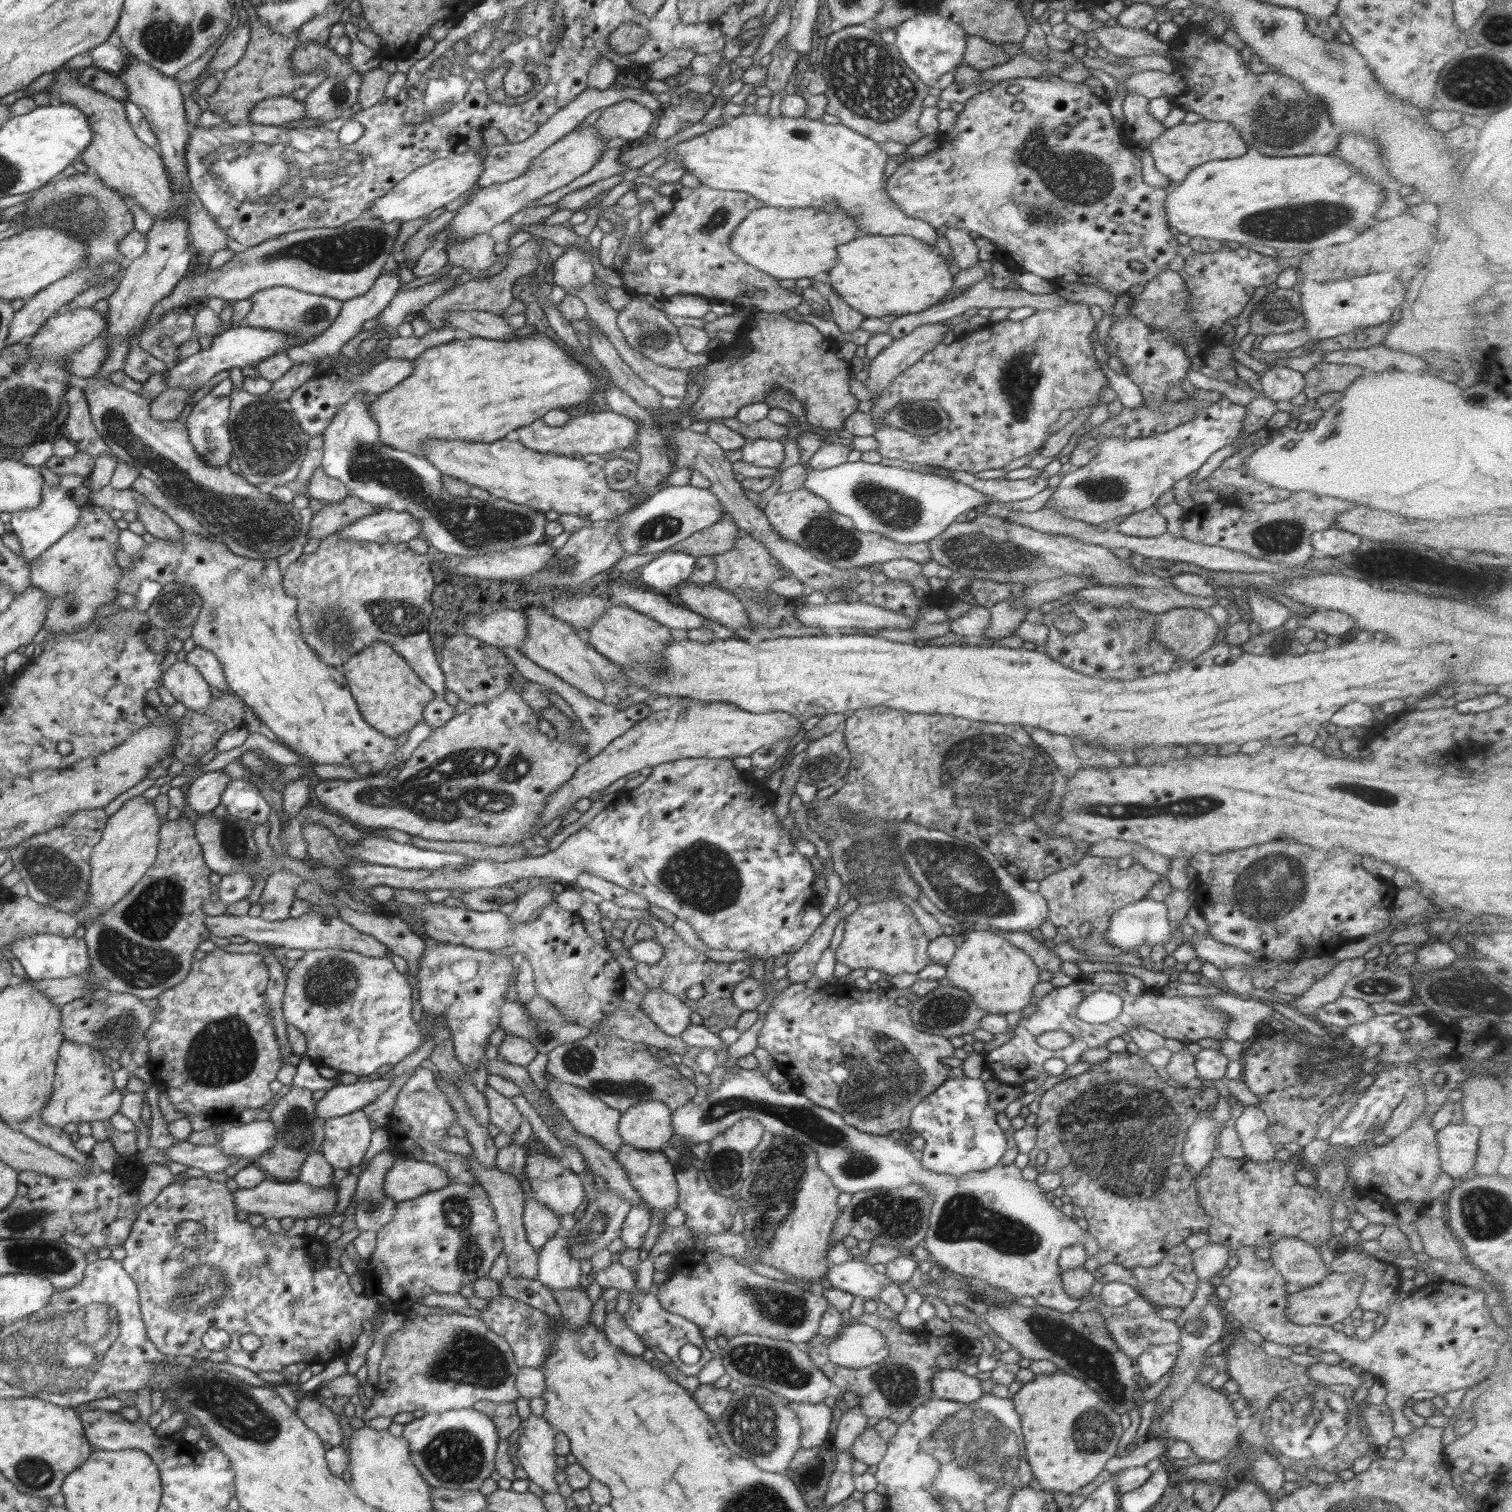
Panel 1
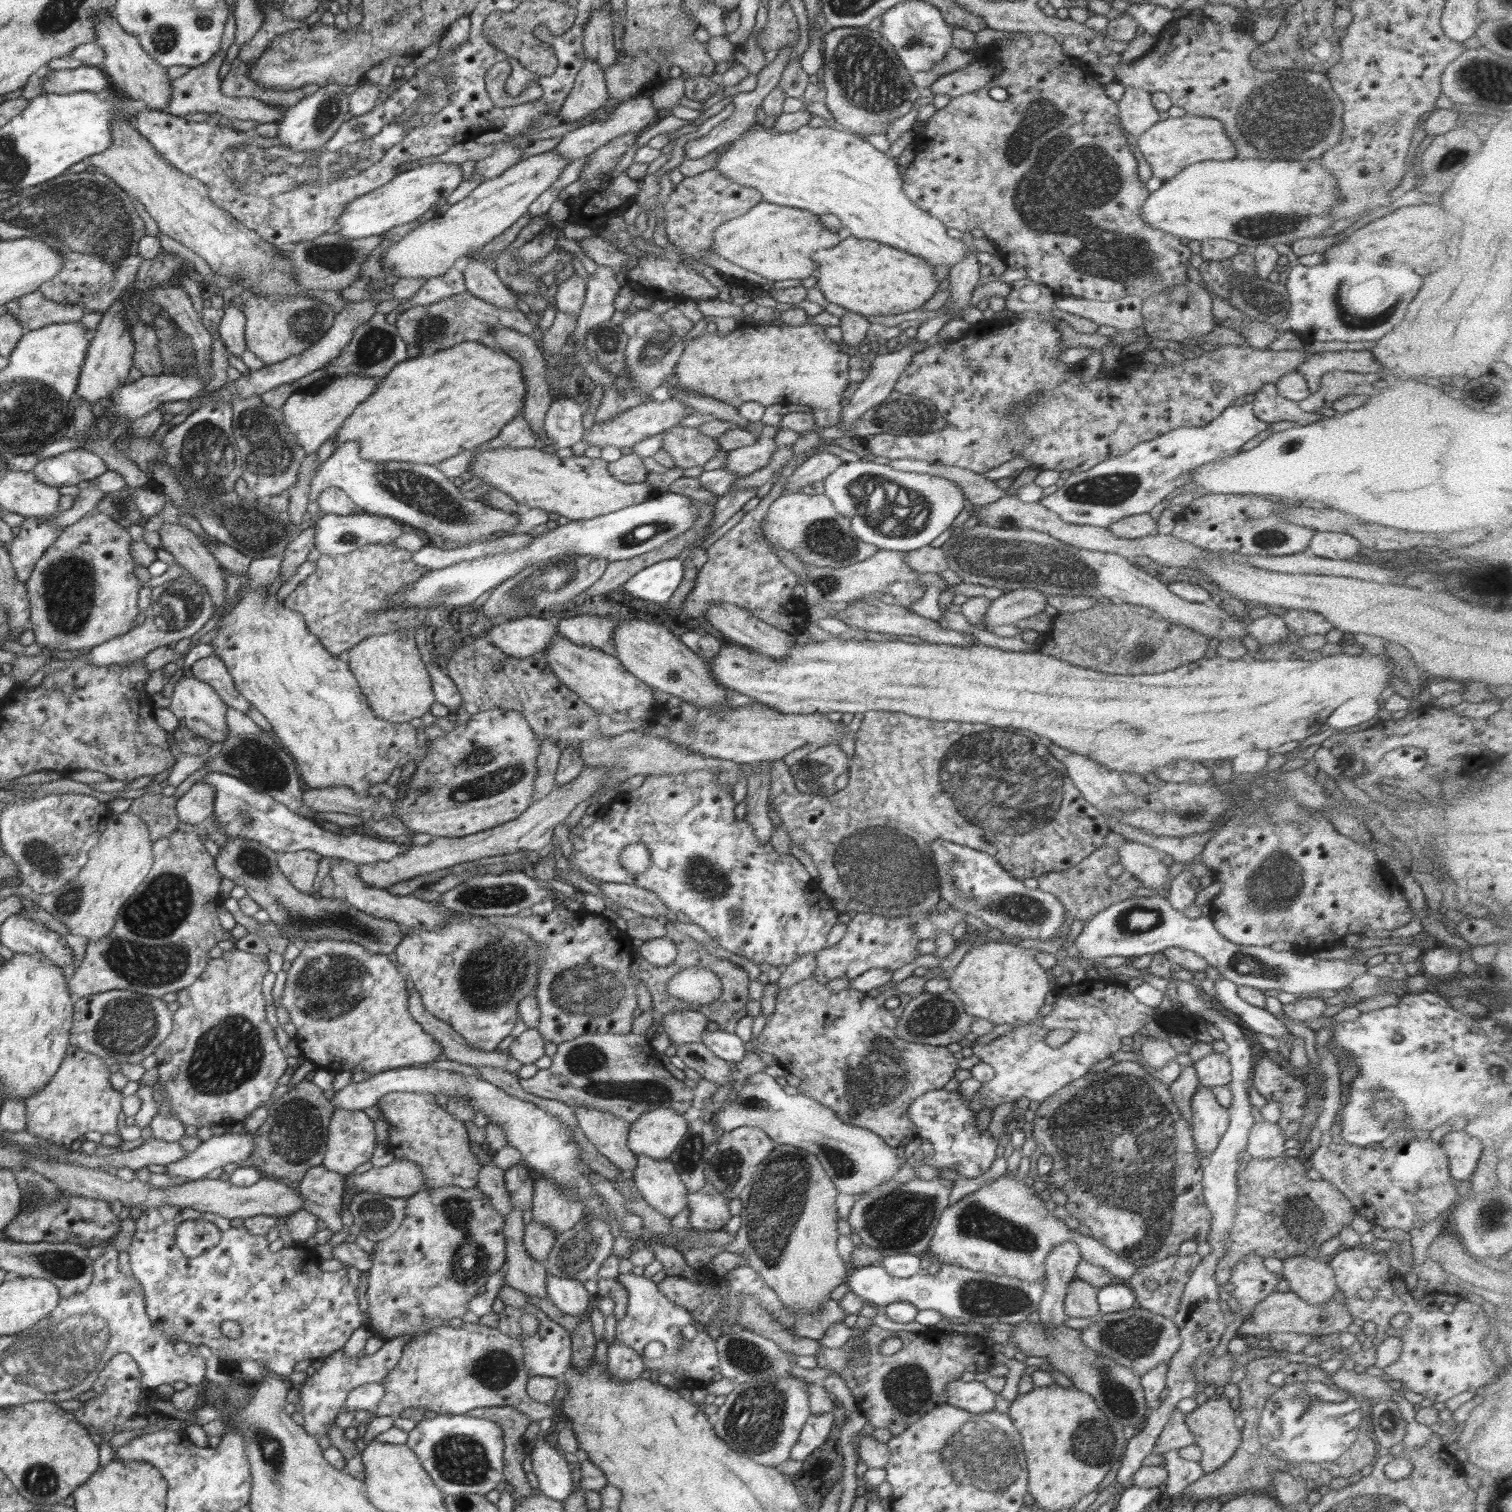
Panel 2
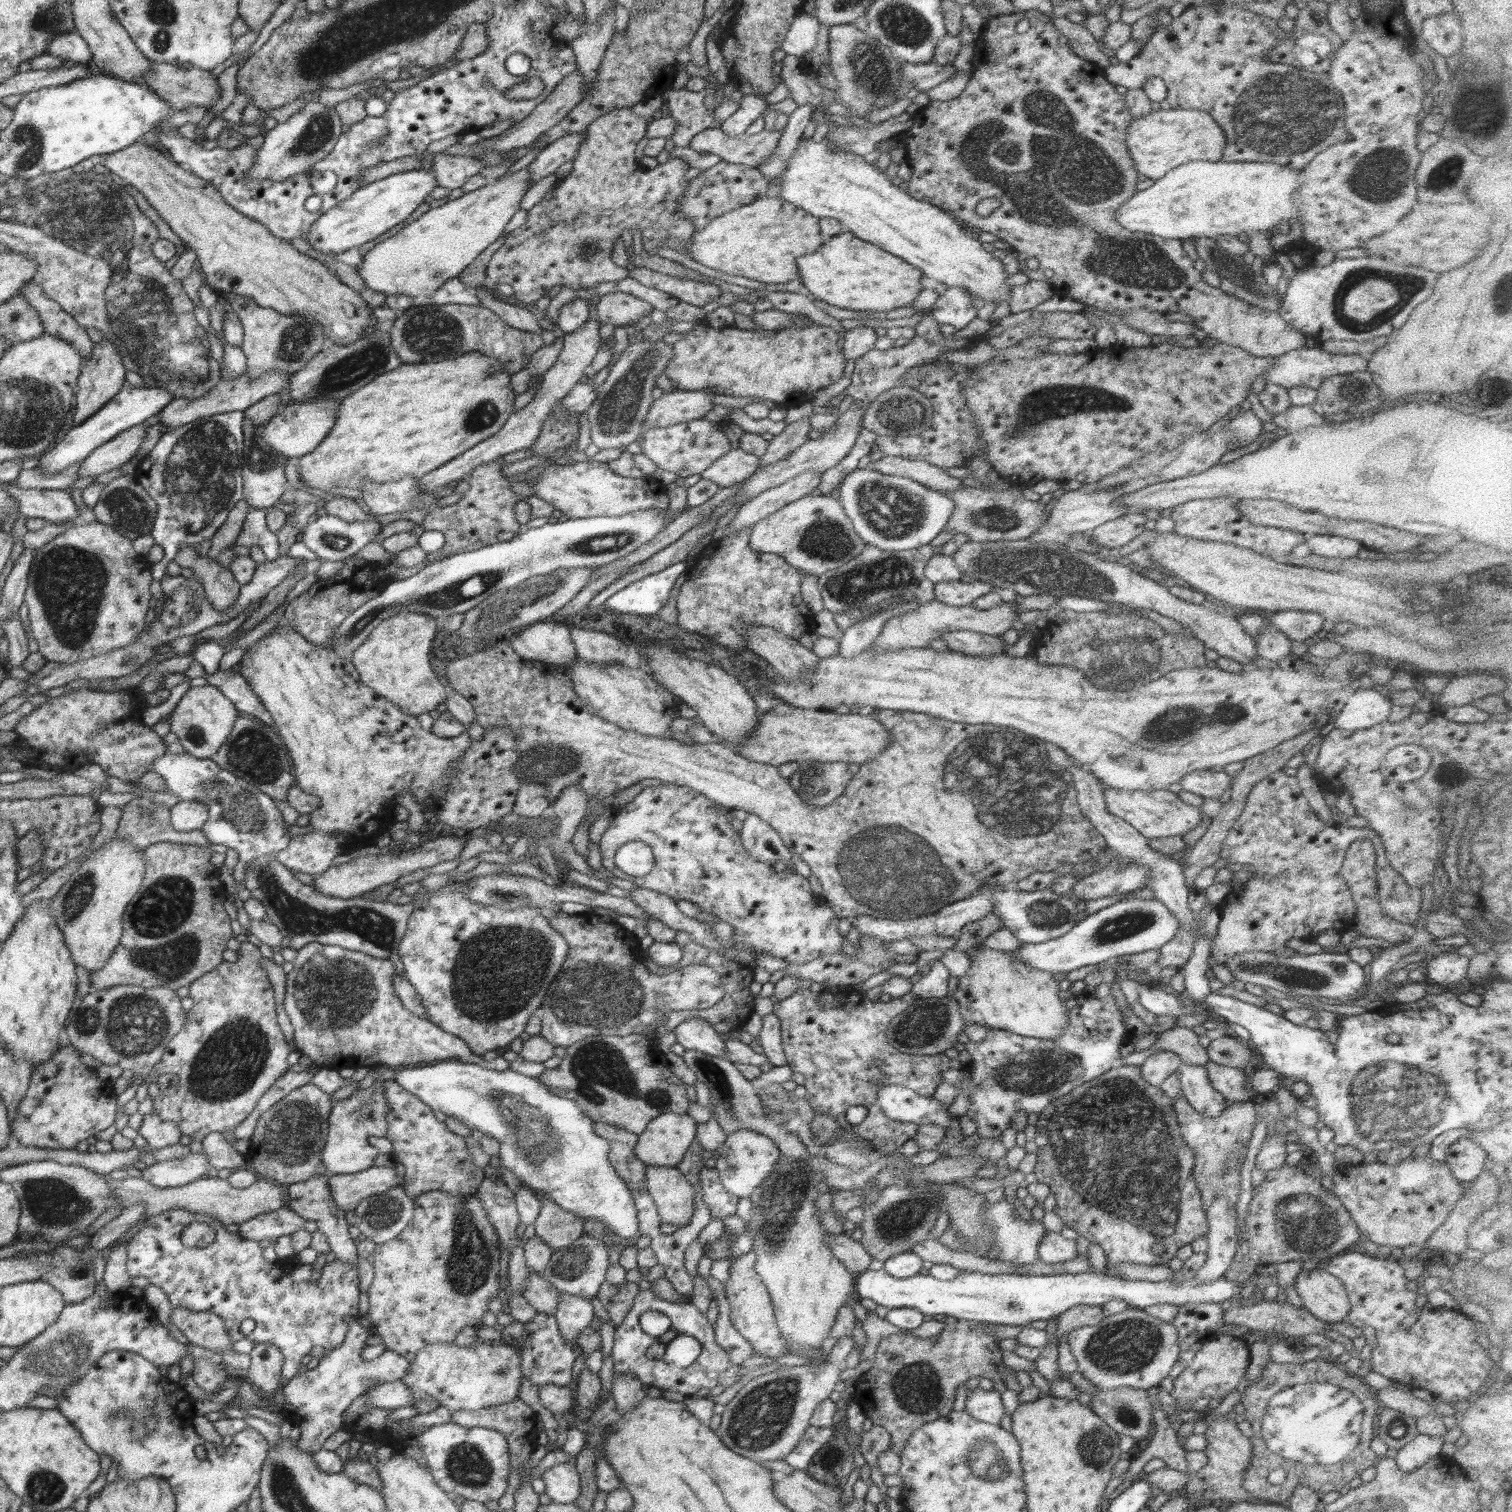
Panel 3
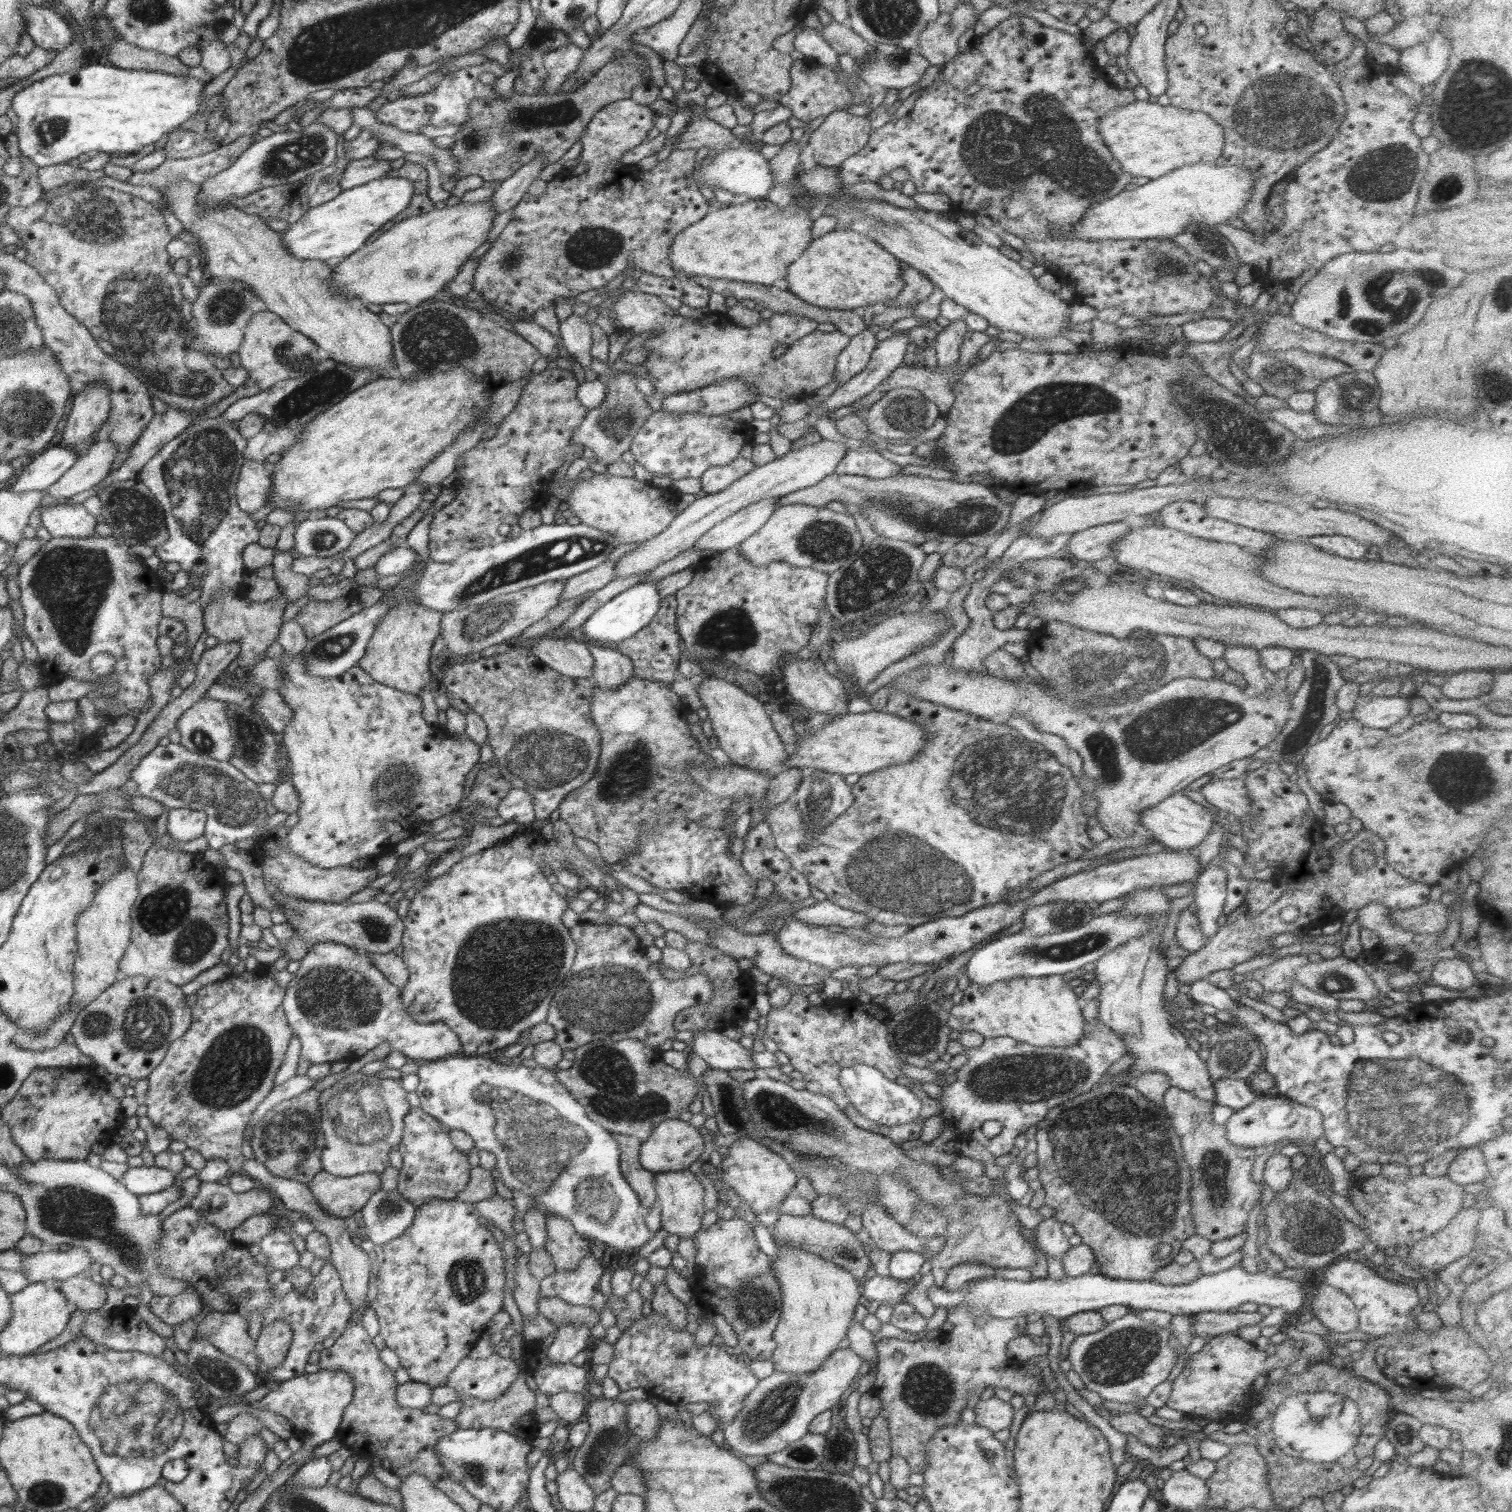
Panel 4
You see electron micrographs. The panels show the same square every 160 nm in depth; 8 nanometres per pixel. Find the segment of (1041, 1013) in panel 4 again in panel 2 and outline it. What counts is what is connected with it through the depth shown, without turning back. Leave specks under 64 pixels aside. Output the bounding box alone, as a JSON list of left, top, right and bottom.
[949,942,1054,1025]

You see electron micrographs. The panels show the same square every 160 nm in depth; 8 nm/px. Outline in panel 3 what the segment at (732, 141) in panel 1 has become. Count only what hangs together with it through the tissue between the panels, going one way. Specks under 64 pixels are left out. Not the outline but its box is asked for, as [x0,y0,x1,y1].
[779,137,1012,306]

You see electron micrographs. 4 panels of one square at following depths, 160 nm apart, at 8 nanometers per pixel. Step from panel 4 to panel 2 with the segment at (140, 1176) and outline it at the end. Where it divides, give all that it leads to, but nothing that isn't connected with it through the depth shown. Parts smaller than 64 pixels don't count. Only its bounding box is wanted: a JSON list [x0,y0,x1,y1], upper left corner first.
[164,1132,256,1182]

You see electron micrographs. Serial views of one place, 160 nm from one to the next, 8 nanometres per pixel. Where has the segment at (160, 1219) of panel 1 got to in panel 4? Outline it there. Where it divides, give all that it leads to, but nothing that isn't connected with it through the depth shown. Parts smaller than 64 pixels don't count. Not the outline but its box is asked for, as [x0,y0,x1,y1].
[159,1206,353,1382]

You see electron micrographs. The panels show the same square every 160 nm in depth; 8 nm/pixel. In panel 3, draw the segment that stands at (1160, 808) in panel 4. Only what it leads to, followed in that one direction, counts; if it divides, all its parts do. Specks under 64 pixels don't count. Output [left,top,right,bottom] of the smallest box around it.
[1101,783,1203,840]

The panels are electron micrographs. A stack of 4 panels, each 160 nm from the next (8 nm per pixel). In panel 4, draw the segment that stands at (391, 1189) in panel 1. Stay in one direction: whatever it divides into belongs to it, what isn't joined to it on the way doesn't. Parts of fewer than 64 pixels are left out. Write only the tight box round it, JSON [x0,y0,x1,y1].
[306,1170,382,1221]

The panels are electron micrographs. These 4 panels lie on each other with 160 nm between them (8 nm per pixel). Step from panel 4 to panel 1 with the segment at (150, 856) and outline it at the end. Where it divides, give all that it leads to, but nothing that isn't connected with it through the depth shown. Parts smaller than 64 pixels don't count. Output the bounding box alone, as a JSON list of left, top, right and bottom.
[33,818,213,1007]

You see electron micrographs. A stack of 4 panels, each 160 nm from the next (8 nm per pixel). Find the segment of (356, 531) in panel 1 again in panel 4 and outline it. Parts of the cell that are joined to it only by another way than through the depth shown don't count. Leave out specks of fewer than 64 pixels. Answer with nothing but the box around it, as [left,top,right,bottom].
[294,515,356,558]

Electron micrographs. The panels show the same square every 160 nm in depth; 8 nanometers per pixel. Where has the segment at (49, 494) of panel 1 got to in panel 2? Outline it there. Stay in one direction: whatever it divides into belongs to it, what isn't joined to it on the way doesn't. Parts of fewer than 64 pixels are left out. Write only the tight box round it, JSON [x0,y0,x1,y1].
[9,517,59,584]

